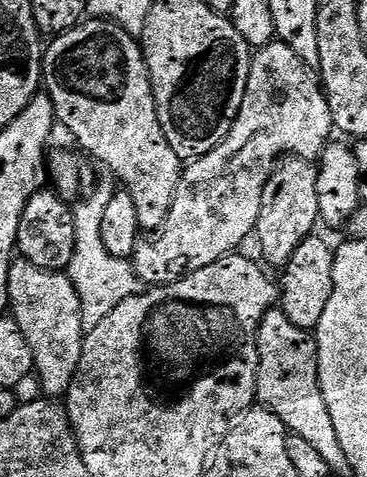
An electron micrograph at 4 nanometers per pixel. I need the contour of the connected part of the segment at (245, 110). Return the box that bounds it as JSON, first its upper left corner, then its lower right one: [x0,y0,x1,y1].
[130,41,333,287]

